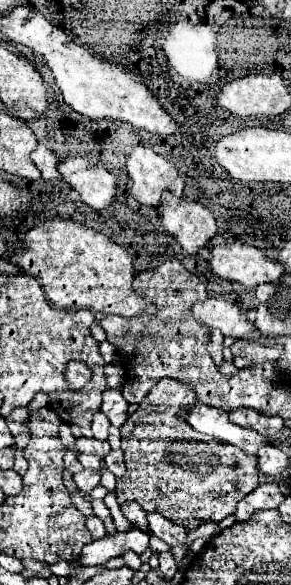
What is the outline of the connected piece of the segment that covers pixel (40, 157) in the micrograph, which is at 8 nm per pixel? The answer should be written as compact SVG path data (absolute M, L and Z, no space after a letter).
M38 144L38 148L32 152L32 162L34 162L36 168L42 172L42 178L44 178L44 180L60 178L58 158L56 158L54 152L48 150L44 144Z

